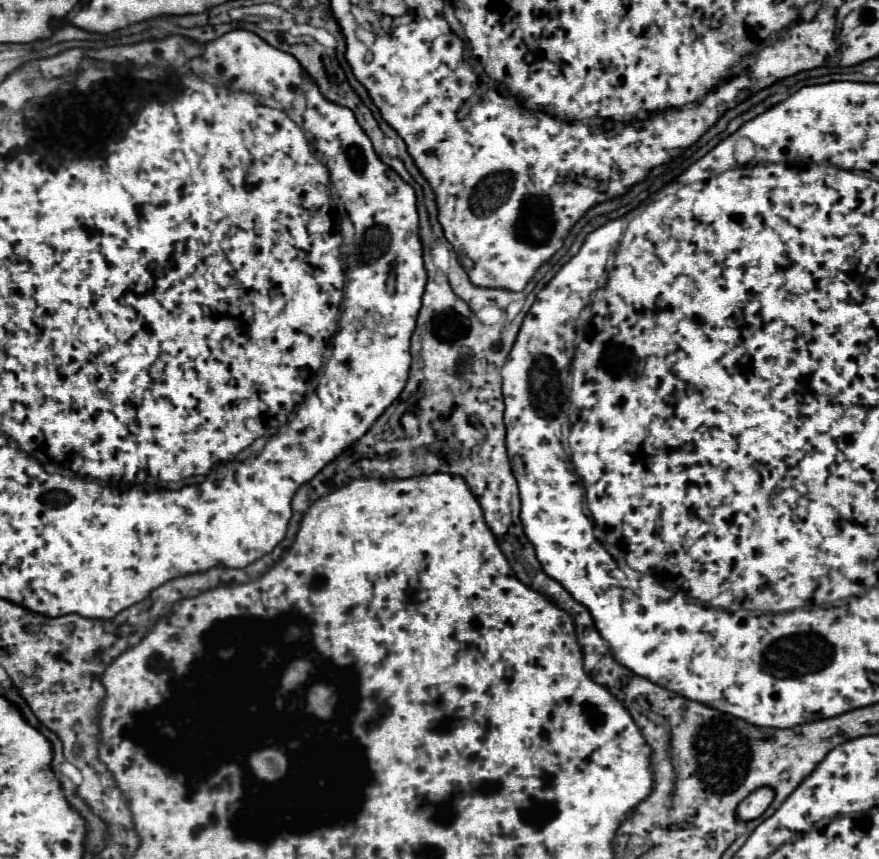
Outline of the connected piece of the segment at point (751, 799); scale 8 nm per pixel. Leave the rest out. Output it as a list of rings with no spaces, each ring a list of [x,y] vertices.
[[[763,786],[763,788],[757,788],[755,792],[751,792],[739,806],[737,806],[737,816],[741,820],[753,820],[753,818],[759,818],[767,808],[769,804],[773,802],[775,798],[775,790],[769,788],[769,786]]]

